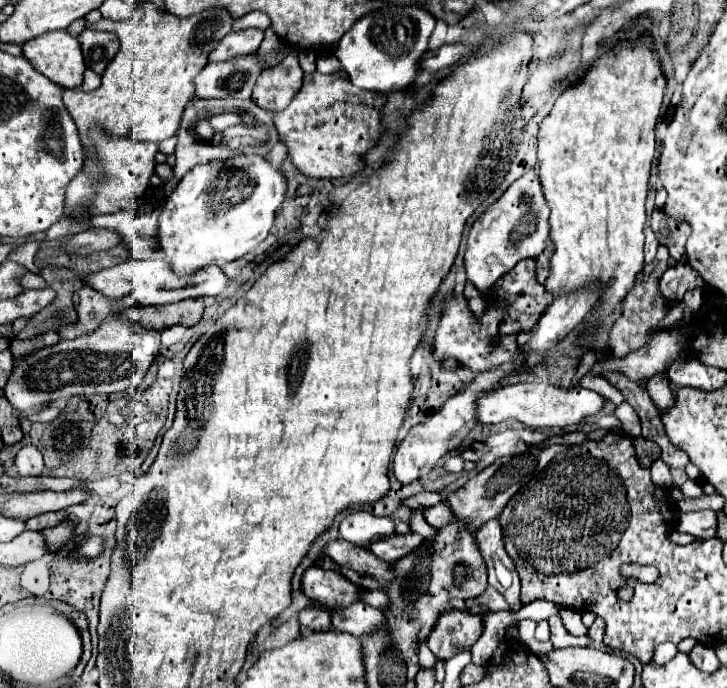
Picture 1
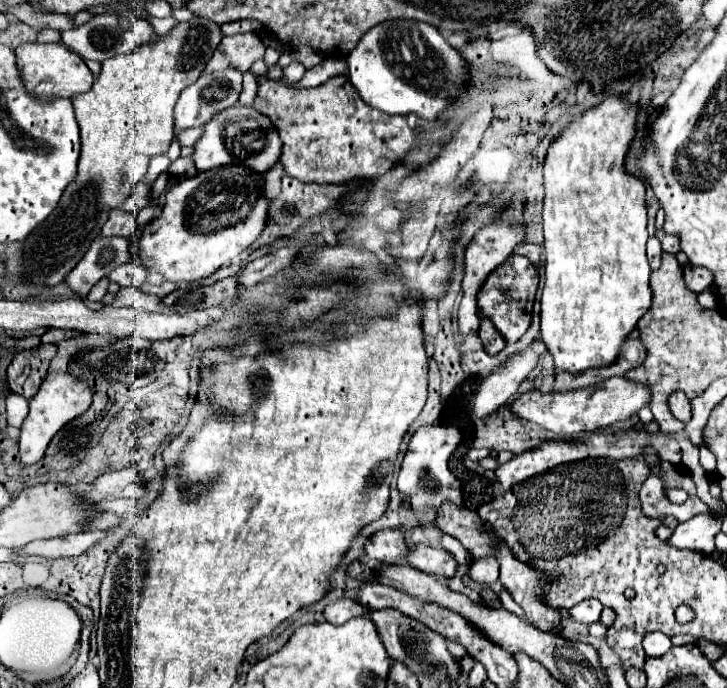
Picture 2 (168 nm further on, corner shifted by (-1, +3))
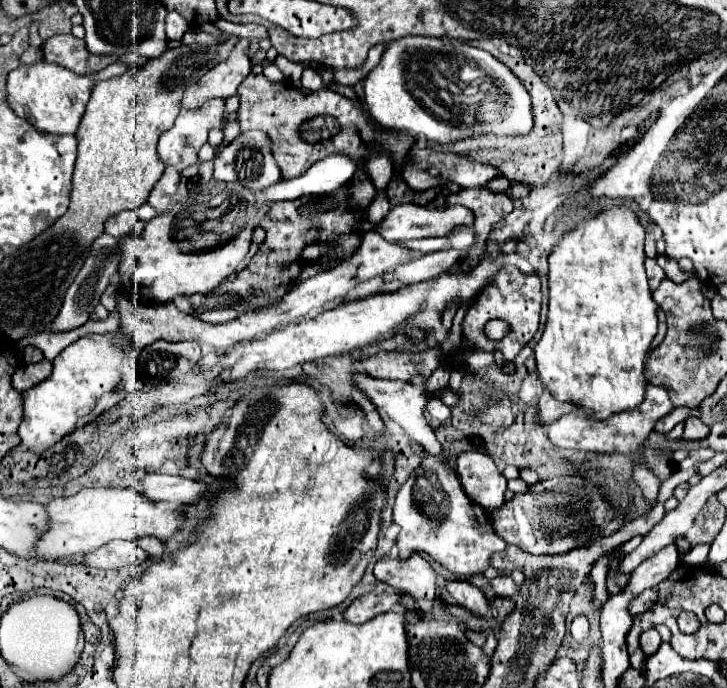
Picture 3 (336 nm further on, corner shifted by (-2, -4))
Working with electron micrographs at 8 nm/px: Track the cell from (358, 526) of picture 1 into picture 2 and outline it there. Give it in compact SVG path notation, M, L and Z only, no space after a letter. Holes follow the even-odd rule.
M379 530L367 540L365 552L379 564L391 566L407 562L405 558L409 554L409 546L405 544L405 538L399 530Z

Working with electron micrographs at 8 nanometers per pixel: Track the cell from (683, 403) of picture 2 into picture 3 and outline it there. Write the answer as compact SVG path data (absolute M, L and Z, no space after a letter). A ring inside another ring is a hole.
M686 417L686 421L684 421L684 435L682 435L682 439L686 439L686 441L694 441L694 439L702 439L702 437L706 437L710 433L710 427L706 425L706 423L702 423L698 417Z

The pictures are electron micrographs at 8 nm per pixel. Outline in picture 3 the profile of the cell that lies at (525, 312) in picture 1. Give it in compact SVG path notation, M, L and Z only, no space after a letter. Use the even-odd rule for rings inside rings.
M504 265L496 279L478 295L478 299L474 301L474 305L468 309L466 317L464 317L464 337L470 343L476 343L478 347L492 351L494 347L490 347L490 339L484 333L484 325L492 319L502 319L510 325L510 331L504 335L504 339L500 343L496 343L496 349L502 351L502 355L506 359L514 359L518 355L518 351L534 337L534 333L538 331L538 323L540 323L540 303L542 303L542 295L540 295L540 279L536 275L524 275L520 269L512 267L512 265Z

